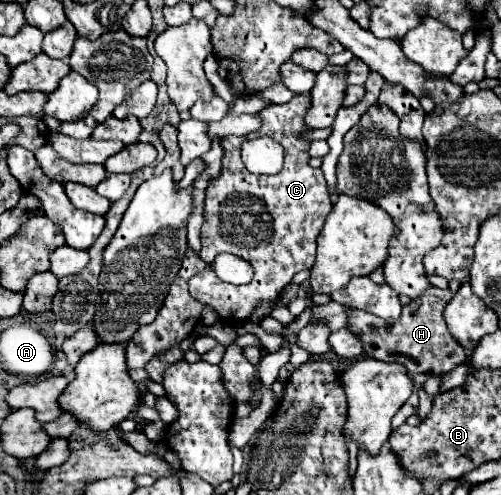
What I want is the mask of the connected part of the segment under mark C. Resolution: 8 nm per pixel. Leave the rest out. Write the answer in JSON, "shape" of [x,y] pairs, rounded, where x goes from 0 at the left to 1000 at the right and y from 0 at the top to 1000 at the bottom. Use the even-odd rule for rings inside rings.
{"shape":[[[587,192],[575,208],[567,212],[539,212],[531,220],[523,220],[515,232],[523,236],[523,261],[499,269],[499,277],[523,277],[535,273],[543,281],[551,281],[563,297],[567,297],[567,337],[555,354],[503,354],[483,321],[479,321],[479,293],[491,277],[451,277],[439,285],[443,301],[447,301],[447,317],[443,317],[443,354],[423,366],[423,374],[411,386],[411,418],[407,418],[407,455],[403,455],[403,507],[399,519],[403,527],[415,531],[415,539],[403,552],[391,552],[375,576],[379,576],[379,596],[387,596],[387,604],[419,616],[447,653],[455,657],[475,657],[483,648],[491,648],[503,628],[523,616],[523,612],[547,612],[555,604],[555,596],[563,592],[563,584],[583,568],[583,560],[603,547],[603,543],[619,543],[627,535],[627,519],[631,519],[631,479],[655,438],[655,430],[663,426],[663,394],[655,390],[655,374],[651,362],[643,354],[643,341],[627,341],[615,333],[615,285],[607,285],[599,277],[599,269],[611,261],[607,253],[607,232],[619,216],[619,196],[615,192]],[[435,511],[463,511],[487,527],[495,527],[507,539],[507,564],[491,576],[463,576],[463,572],[447,572],[431,560],[427,543],[419,539],[419,531],[427,527],[427,519]]]}

